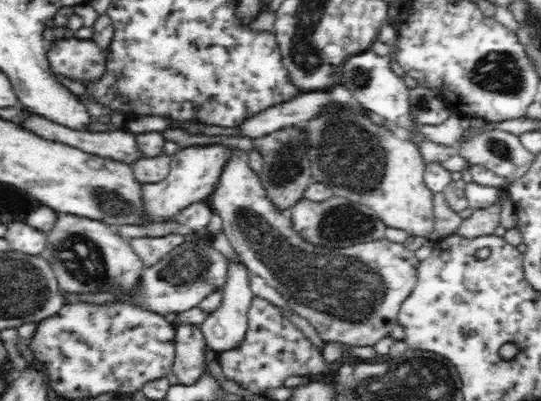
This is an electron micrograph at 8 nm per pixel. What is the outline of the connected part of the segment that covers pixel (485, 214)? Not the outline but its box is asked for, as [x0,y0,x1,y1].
[457,191,510,238]

